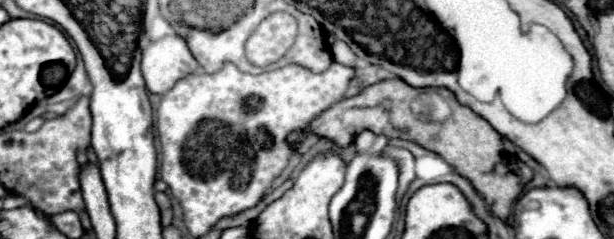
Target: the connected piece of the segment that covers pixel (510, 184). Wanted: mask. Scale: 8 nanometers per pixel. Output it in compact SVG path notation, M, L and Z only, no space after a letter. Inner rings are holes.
M389 78L373 86L367 86L359 94L343 98L341 102L325 110L319 118L311 122L311 130L319 136L333 140L337 146L351 144L357 132L363 132L365 128L373 130L375 134L385 134L387 138L415 140L417 144L443 156L451 166L455 166L455 170L461 176L469 178L475 190L479 190L487 200L487 204L491 206L491 212L497 218L507 220L513 202L523 192L523 182L519 174L531 174L531 170L517 158L517 146L507 138L503 138L501 134L497 134L497 130L493 130L493 126L489 126L489 122L485 122L485 118L475 114L469 106L459 104L455 94L449 90L447 90L447 102L451 104L453 112L443 122L421 122L407 106L409 100L403 96L399 98L399 90L415 90L415 88L411 88L401 78Z

